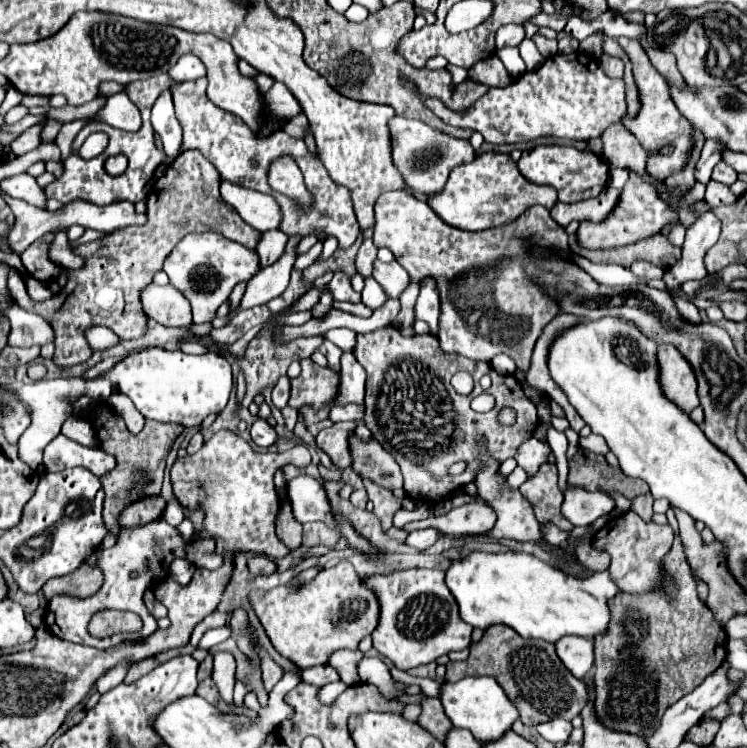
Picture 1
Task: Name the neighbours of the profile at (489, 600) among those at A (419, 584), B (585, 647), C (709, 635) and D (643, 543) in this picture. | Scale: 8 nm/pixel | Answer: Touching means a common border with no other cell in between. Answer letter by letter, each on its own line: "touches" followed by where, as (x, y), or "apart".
A: touches (456, 602)
B: touches (574, 635)
C: touches (609, 616)
D: touches (614, 581)

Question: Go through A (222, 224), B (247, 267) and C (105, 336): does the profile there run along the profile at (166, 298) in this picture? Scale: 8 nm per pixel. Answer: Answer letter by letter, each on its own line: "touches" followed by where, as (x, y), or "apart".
A: touches (141, 302)
B: touches (183, 297)
C: apart

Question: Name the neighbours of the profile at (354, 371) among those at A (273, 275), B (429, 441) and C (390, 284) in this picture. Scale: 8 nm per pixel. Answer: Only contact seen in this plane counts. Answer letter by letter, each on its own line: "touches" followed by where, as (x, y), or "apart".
A: apart
B: touches (366, 374)
C: apart

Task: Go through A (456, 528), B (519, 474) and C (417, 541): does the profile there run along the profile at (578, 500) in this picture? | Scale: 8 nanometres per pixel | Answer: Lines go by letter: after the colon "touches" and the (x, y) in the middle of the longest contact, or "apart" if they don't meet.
A: apart
B: apart
C: apart

